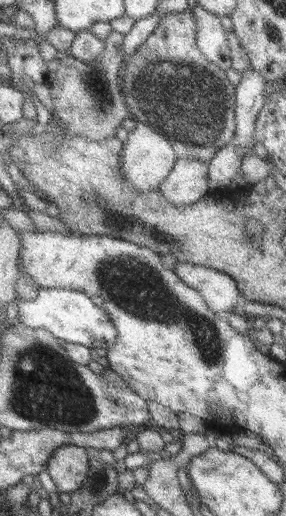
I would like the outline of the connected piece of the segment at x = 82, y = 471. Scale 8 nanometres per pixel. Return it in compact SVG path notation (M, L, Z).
M79 445L59 447L48 464L47 473L60 492L72 493L90 479L91 460L87 448Z

